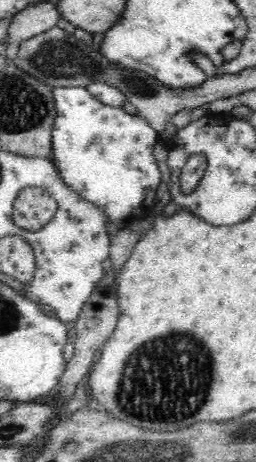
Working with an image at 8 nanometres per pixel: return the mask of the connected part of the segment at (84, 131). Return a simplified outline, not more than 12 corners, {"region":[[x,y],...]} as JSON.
{"region":[[51,87],[52,162],[108,223],[147,216],[161,183],[145,118]]}

